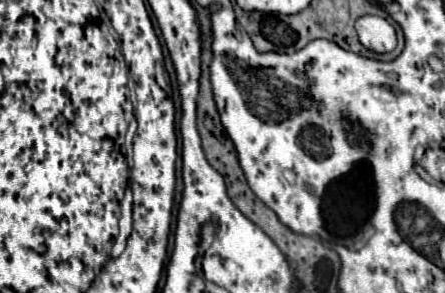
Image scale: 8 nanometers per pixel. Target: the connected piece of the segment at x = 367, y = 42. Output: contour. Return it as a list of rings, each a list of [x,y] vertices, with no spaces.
[[[361,16],[355,22],[355,30],[357,30],[359,42],[367,50],[371,50],[375,54],[391,52],[395,48],[395,44],[397,44],[395,30],[393,30],[393,26],[385,18],[379,18],[379,16]]]

